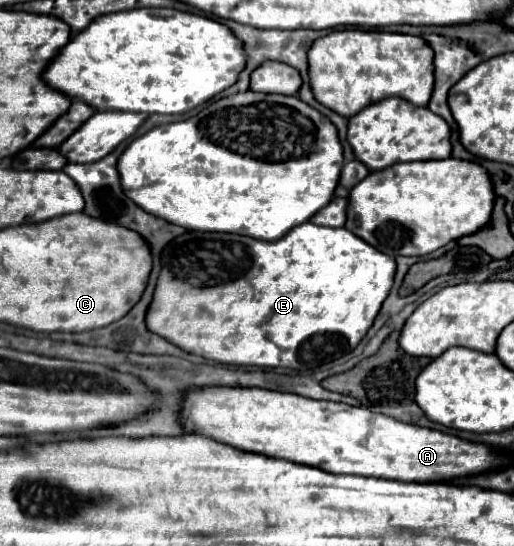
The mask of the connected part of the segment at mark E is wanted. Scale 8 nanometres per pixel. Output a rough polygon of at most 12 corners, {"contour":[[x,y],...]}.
{"contour":[[345,228],[187,232],[151,332],[315,372],[371,328],[395,258]]}

